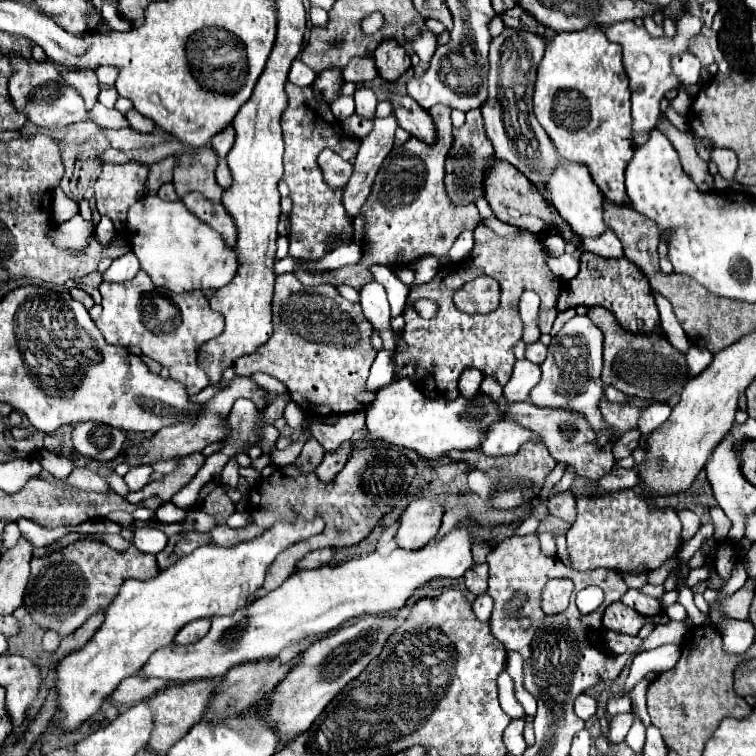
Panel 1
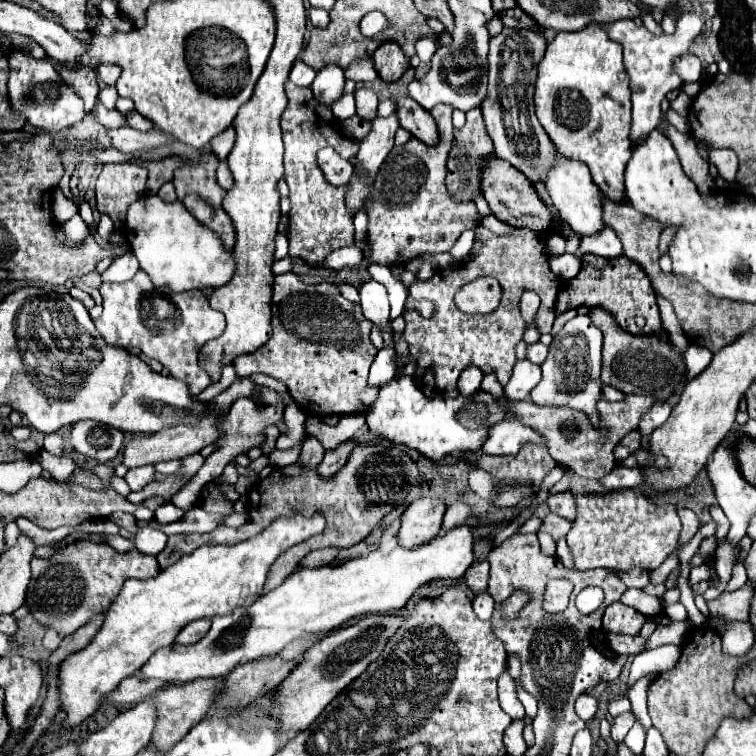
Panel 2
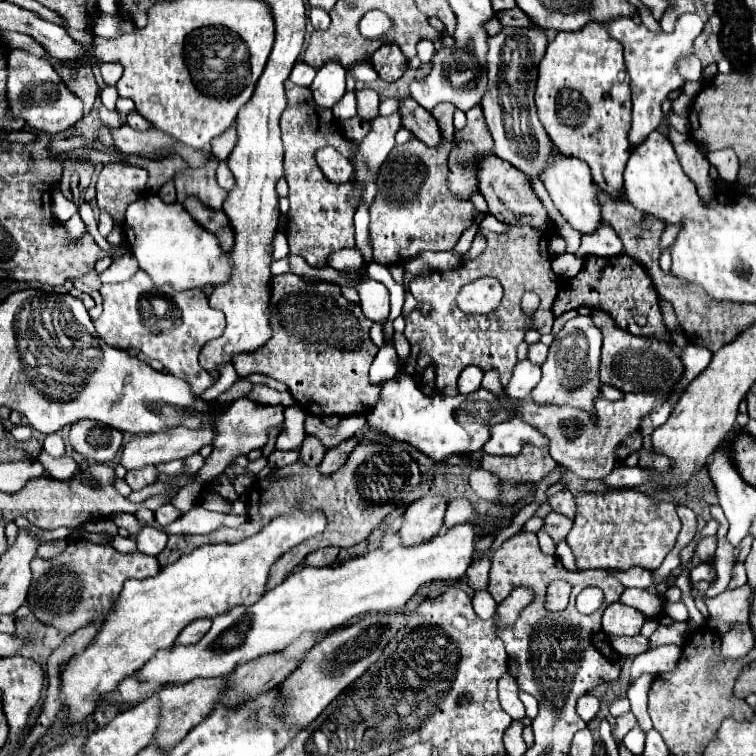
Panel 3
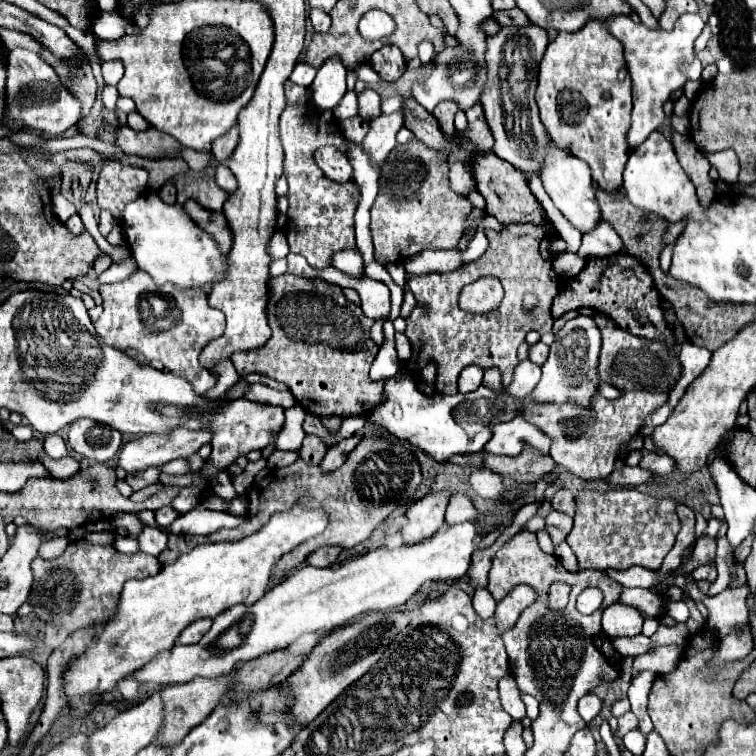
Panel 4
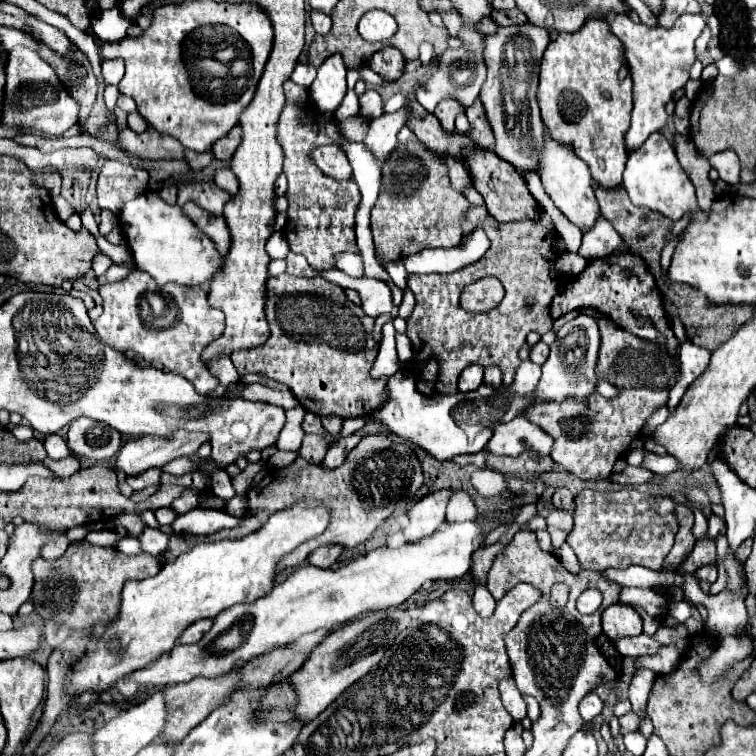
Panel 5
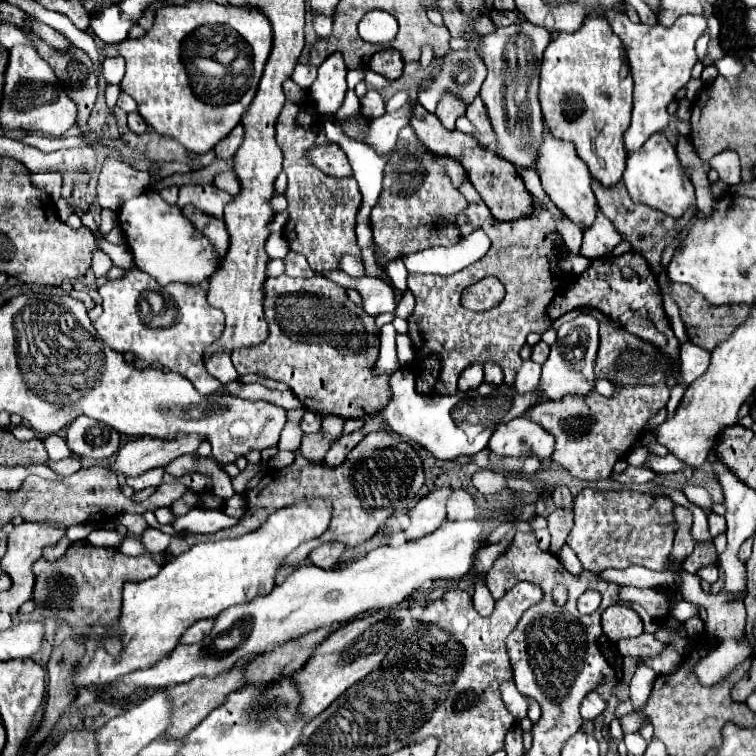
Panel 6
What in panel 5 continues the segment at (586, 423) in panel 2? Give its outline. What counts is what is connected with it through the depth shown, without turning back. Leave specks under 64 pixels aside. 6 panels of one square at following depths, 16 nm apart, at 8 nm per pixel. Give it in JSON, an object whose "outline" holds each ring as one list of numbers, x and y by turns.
{"outline":[[640,386,640,388,618,388,618,396,604,398,594,392,588,402,568,398,564,402,536,402,524,416,554,438,552,460,580,480,600,480,612,474,614,462,624,458,630,444,642,436,646,420,668,402,666,386]]}

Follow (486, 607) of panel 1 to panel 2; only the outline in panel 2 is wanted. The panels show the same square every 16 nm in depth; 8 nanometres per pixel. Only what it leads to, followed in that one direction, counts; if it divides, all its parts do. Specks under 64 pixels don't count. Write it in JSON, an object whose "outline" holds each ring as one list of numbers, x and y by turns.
{"outline":[[486,592,476,594,474,600,472,600,472,606,474,606,474,612,476,612,476,616,480,620,488,620,492,616,492,612,494,612,494,600]]}

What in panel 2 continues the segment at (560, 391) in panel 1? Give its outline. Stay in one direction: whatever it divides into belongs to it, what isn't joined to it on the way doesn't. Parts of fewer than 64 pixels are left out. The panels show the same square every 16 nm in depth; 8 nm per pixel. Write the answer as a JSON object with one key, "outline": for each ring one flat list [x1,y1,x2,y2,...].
{"outline":[[576,316,568,320,550,344,548,358,542,364,542,380,530,392,532,402,540,406,572,406,576,410,588,412,590,422,596,426,598,424,596,400,602,396,600,350,602,350,602,332,594,326,590,316]]}

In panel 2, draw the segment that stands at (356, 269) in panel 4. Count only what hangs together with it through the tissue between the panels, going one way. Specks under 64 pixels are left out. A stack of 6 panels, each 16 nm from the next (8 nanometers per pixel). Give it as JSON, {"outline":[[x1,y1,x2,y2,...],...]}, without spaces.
{"outline":[[354,244,354,246,340,248,330,253,324,262,317,265,309,265,311,268,332,268,340,270,345,267,358,266,363,258,361,250]]}

